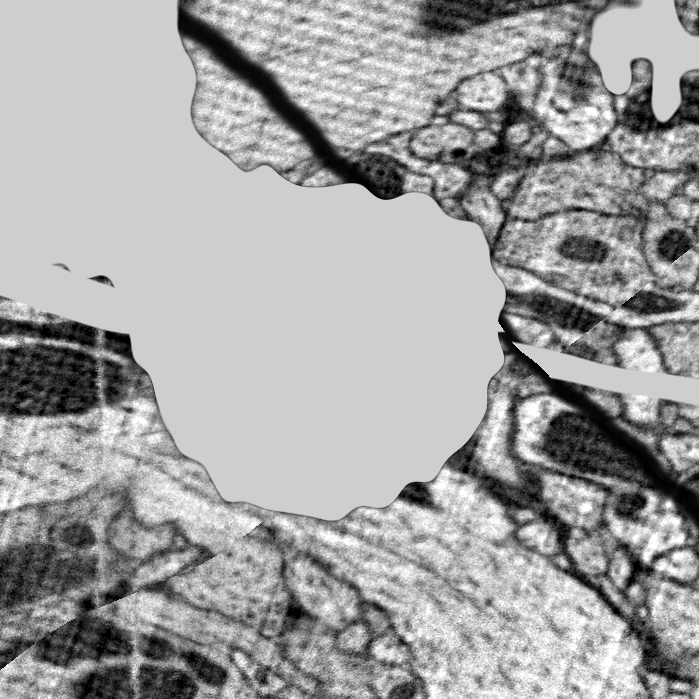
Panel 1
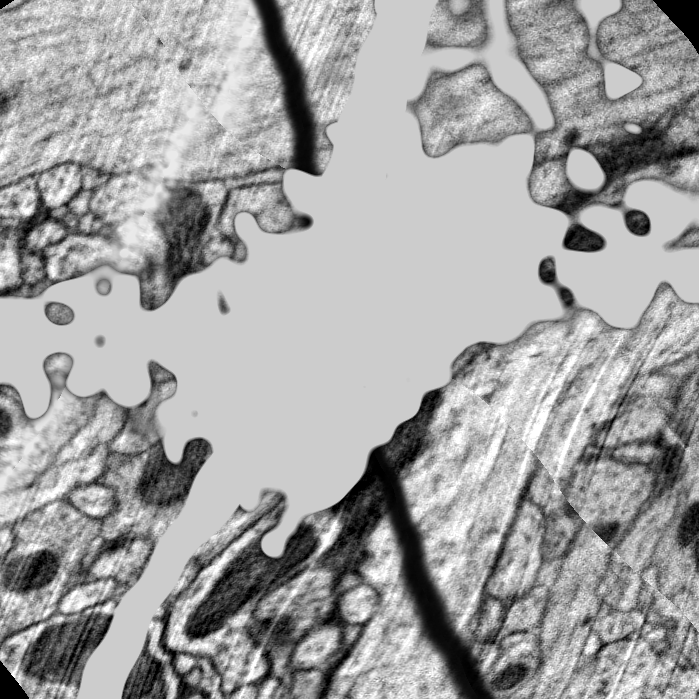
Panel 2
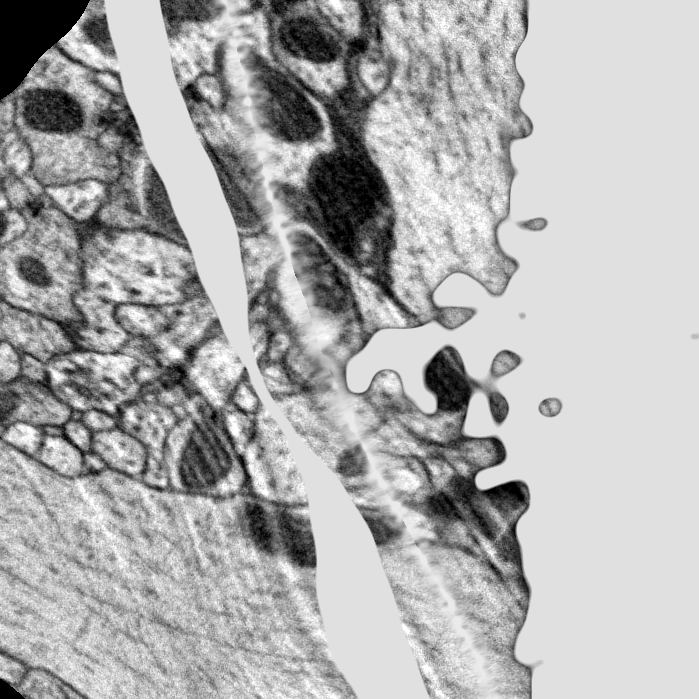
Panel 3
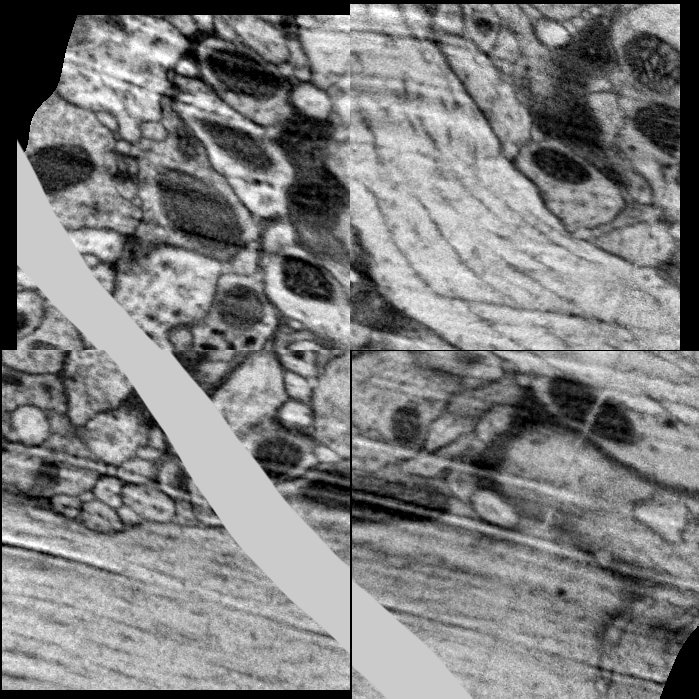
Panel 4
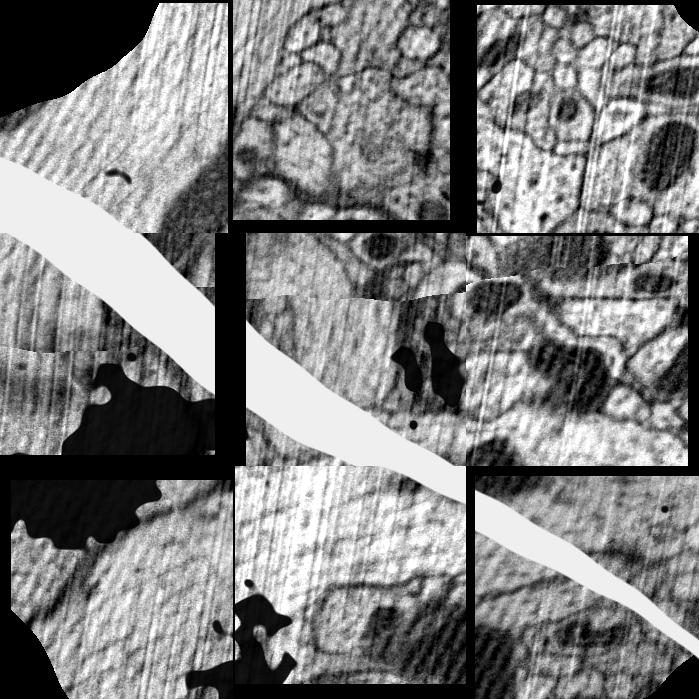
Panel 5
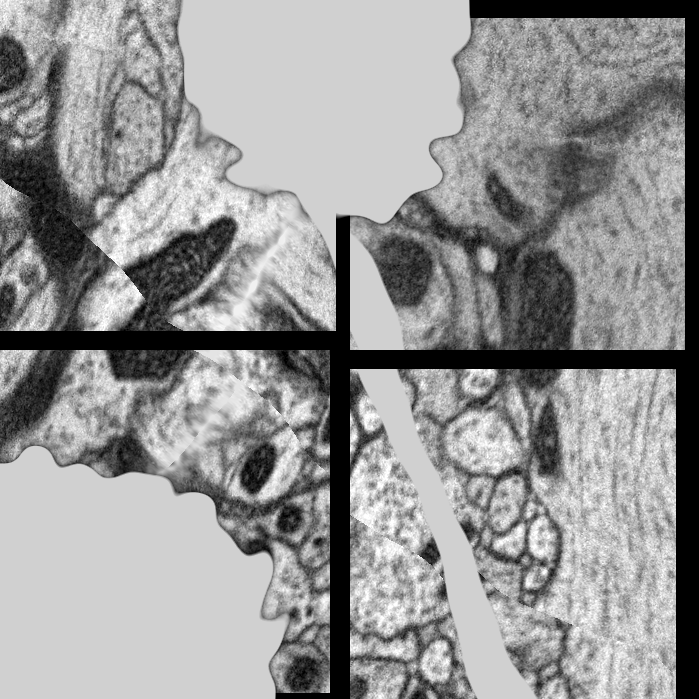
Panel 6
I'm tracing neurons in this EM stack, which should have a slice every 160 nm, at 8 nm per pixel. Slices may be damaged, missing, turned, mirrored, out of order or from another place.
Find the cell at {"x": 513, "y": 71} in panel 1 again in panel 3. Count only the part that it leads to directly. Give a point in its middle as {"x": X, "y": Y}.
{"x": 22, "y": 435}

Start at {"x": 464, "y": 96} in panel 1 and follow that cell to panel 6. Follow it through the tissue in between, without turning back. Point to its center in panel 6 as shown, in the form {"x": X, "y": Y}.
{"x": 542, "y": 542}

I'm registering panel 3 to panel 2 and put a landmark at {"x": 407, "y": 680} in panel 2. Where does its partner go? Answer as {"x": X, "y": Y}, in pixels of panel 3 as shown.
{"x": 420, "y": 1}

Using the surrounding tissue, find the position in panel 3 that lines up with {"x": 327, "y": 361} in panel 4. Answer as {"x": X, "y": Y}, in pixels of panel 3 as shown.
{"x": 301, "y": 384}

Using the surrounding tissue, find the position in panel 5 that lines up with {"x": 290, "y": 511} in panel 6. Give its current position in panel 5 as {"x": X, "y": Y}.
{"x": 470, "y": 249}

